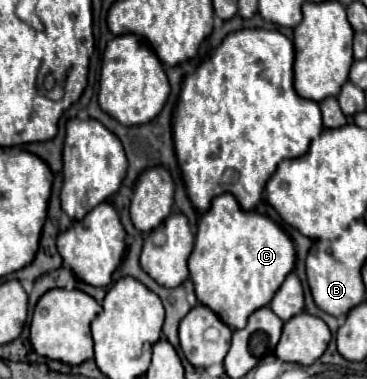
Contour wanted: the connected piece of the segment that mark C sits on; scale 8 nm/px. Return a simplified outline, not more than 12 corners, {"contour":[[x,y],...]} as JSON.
{"contour":[[213,198],[189,258],[233,330],[271,302],[295,246],[269,216]]}

